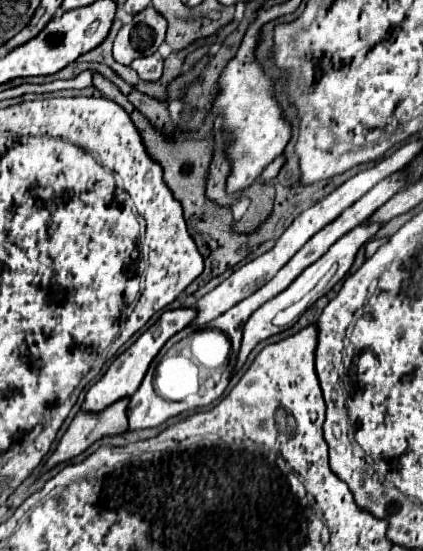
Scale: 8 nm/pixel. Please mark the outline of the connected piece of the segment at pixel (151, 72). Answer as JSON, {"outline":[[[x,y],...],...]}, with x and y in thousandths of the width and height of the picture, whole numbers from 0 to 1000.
{"outline":[[[362,96],[352,103],[319,107],[310,114],[310,122],[329,132],[329,140],[338,147],[376,147],[381,129],[385,129],[385,103],[381,103],[381,96]]]}

